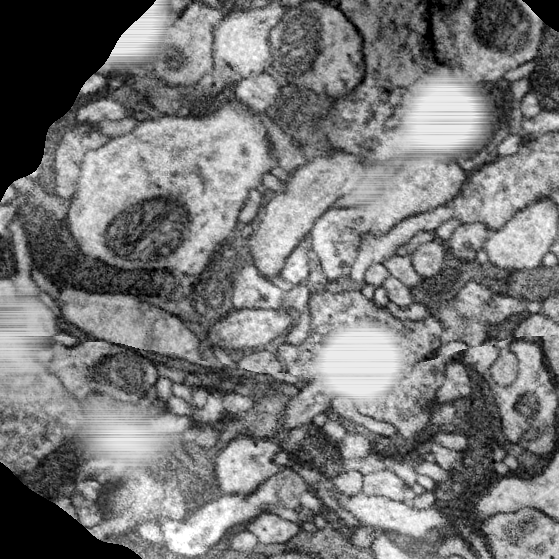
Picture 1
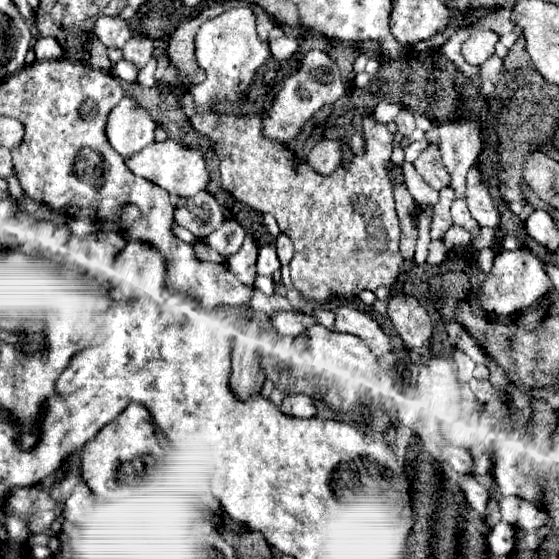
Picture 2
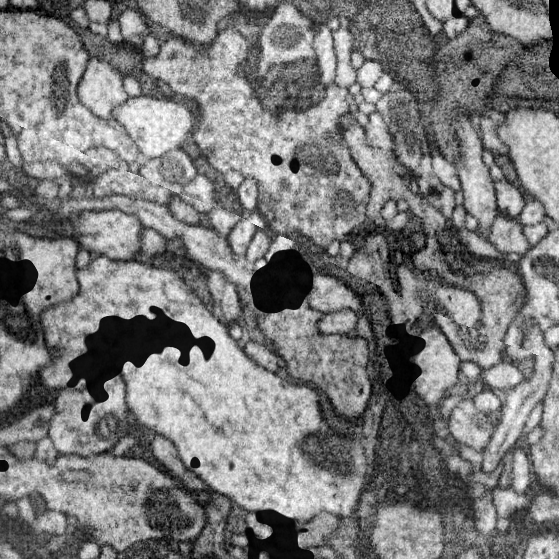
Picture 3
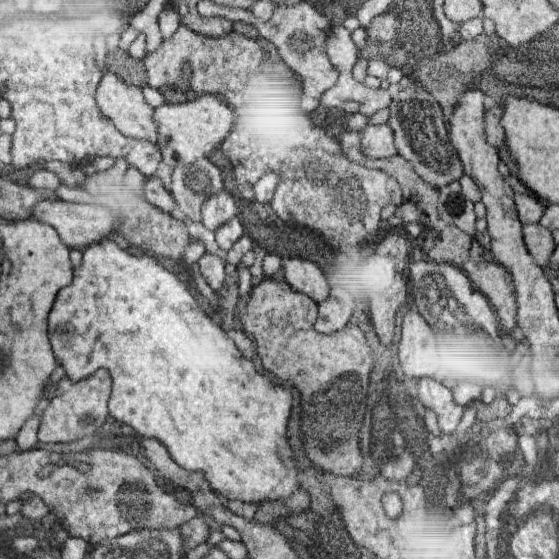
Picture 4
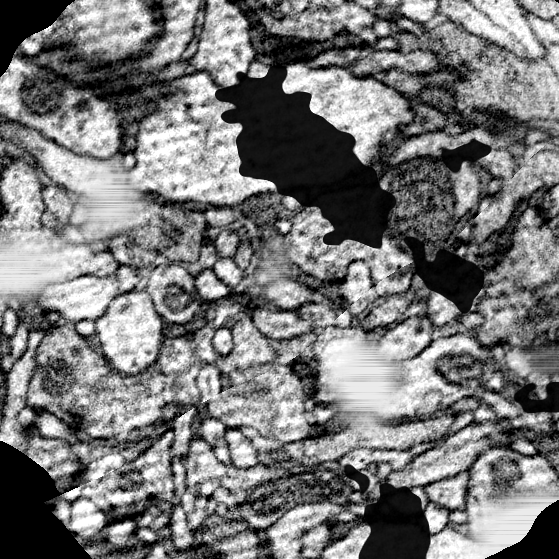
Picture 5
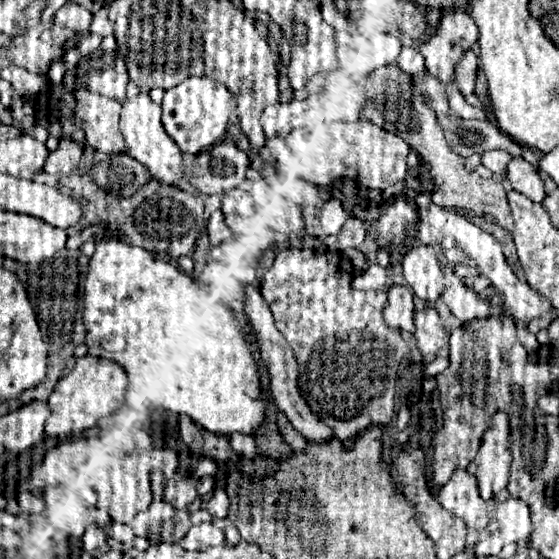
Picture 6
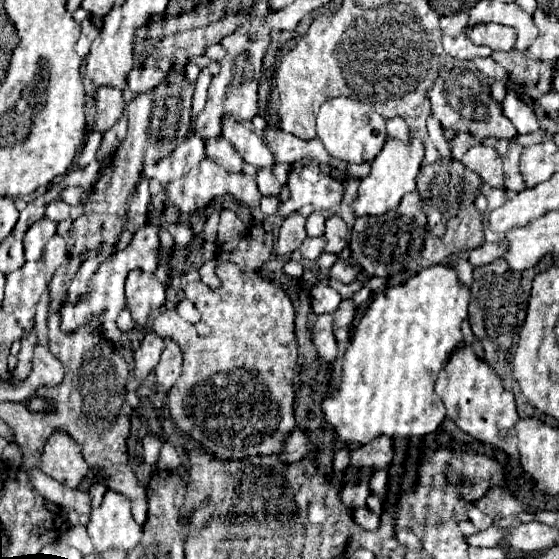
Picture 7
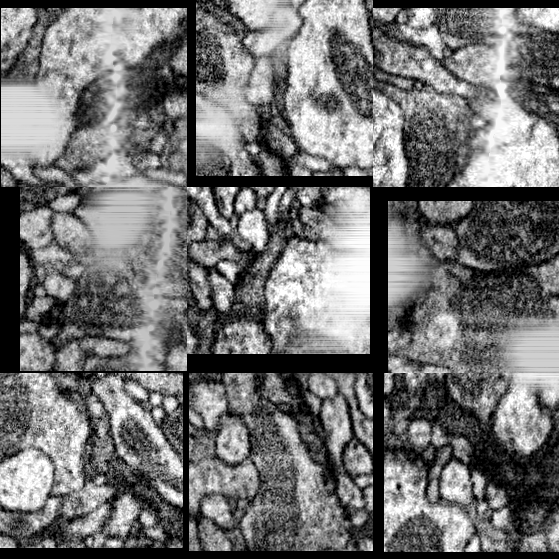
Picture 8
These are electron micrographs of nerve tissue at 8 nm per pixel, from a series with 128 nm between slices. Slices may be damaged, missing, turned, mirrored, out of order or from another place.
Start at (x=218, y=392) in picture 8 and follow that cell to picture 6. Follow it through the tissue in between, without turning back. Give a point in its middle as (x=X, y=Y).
(x=480, y=284)

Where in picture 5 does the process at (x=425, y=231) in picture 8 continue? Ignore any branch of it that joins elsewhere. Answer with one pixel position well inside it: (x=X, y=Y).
(x=429, y=118)

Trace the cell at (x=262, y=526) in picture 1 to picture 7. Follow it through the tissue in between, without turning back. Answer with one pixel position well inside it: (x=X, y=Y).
(x=34, y=242)

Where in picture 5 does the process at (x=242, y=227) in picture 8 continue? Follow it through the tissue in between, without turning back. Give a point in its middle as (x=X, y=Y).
(x=226, y=268)

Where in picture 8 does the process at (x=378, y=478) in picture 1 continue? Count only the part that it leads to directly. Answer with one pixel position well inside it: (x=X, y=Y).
(x=127, y=510)

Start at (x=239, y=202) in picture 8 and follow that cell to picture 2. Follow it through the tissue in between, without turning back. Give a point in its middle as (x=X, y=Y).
(x=227, y=241)

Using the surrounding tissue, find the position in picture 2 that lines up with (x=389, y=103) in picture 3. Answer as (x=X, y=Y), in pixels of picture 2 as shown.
(x=423, y=142)

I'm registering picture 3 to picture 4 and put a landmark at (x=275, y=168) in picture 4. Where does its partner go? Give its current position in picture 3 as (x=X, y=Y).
(x=259, y=161)

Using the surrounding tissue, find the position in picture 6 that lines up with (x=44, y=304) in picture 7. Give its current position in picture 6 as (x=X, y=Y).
(x=522, y=260)

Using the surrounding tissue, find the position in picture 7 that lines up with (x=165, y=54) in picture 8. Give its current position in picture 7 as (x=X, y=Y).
(x=394, y=430)

